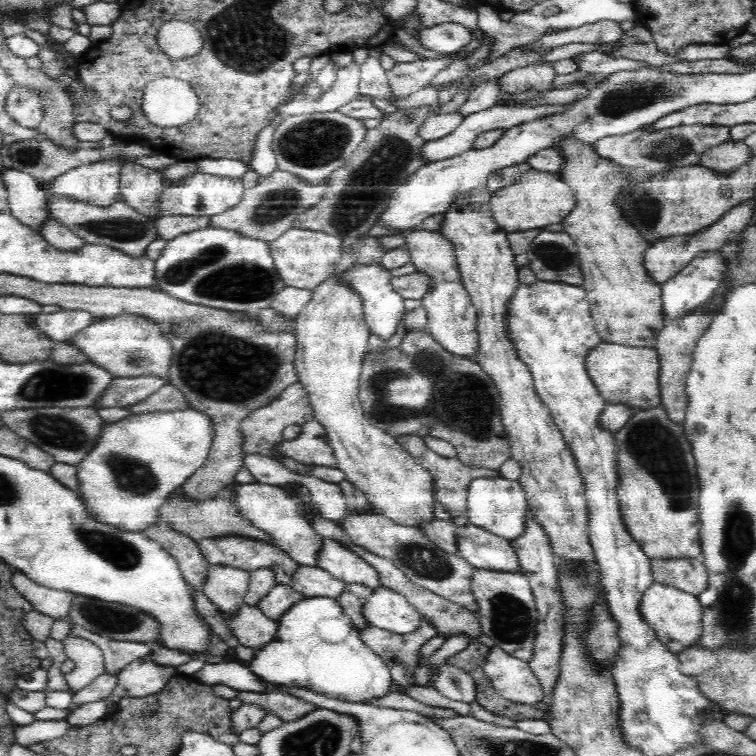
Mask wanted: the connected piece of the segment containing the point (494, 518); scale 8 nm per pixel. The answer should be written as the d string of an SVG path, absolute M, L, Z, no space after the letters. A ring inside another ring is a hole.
M482 478L474 480L469 490L467 516L473 526L482 528L495 536L500 536L508 541L519 539L529 530L531 515L528 507L526 492L519 480L502 478Z

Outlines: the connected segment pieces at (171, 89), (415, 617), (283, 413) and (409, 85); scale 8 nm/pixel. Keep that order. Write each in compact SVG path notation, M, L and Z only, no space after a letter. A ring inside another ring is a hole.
M176 76L150 80L141 98L145 117L152 126L182 126L194 120L202 106L193 85Z
M384 587L373 591L364 615L372 625L401 634L415 634L423 624L419 610L405 596Z
M296 382L287 386L268 404L251 410L244 418L241 418L236 430L241 438L241 448L244 451L271 456L268 448L283 439L283 430L286 426L290 426L290 424L303 425L314 420L315 416L309 403L308 393L299 382Z
M451 58L397 62L394 68L387 72L392 94L405 95L428 86L432 76L438 70L446 68L450 61L452 61Z

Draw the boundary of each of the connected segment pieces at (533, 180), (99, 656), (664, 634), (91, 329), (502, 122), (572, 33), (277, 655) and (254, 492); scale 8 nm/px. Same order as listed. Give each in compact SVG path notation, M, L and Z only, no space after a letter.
M530 169L520 180L492 192L490 206L495 221L509 232L520 232L548 223L560 223L575 203L573 192L557 173Z
M70 635L63 643L67 658L74 663L70 674L66 674L66 684L75 693L104 672L107 659L104 658L101 648L92 641Z
M652 581L642 593L638 608L641 620L654 632L655 637L667 648L668 652L678 654L693 646L702 629L702 607L697 595L684 591L676 585Z
M138 315L94 318L88 326L74 333L67 344L77 348L94 366L112 377L140 378L153 376L169 382L173 349L156 323Z
M545 102L533 105L496 103L488 108L466 115L463 122L450 134L441 136L442 138L436 140L425 140L422 148L420 148L420 159L422 159L422 162L428 163L447 160L473 149L476 136L485 130L493 128L514 128L514 126L520 126L520 124L526 124L526 122L534 122L534 120L550 118L550 116L560 116L560 114L570 112L570 110L572 110L572 103L567 102Z
M600 20L590 24L584 24L574 28L567 28L546 34L537 46L562 46L570 42L618 42L625 36L626 30L620 20Z
M306 597L282 617L275 641L256 650L250 661L237 660L268 691L300 688L352 704L368 704L394 692L395 682L386 661L368 647L336 600Z
M249 484L242 486L234 495L235 502L241 507L243 516L250 518L252 523L266 530L273 538L275 546L284 550L301 567L319 568L325 550L324 536L321 536L308 521L302 519L300 506L292 494L284 489L266 484Z

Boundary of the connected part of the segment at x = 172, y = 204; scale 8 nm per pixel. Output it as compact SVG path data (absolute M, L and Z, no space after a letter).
M198 171L182 175L179 179L162 178L159 180L159 186L159 192L152 204L152 216L148 216L154 220L164 216L212 216L224 212L240 204L247 189L241 178L224 178Z

